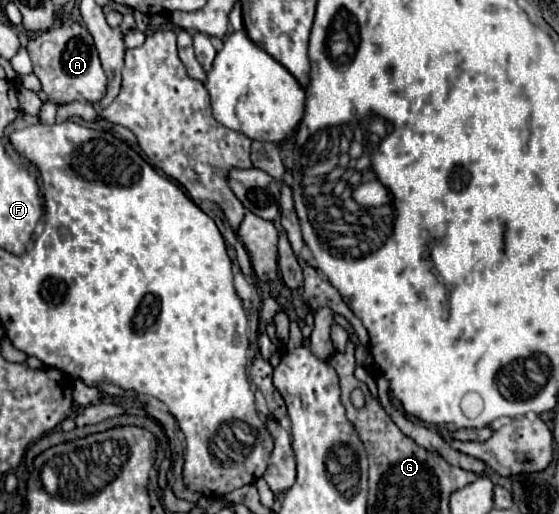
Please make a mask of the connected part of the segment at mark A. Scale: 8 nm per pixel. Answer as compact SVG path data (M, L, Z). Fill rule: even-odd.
M77 22L53 26L31 38L27 44L27 52L33 62L33 72L43 84L43 92L47 94L49 102L53 102L55 106L69 104L73 100L95 104L103 98L107 78L101 68L93 38L85 26Z

